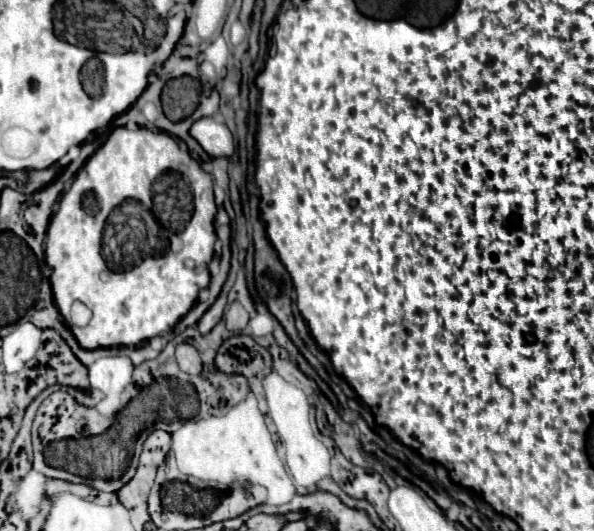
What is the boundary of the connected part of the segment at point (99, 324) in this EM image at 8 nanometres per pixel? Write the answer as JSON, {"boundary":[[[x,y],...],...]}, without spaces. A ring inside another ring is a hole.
{"boundary":[[[116,128],[116,130],[114,130],[114,132],[112,132],[112,134],[110,134],[110,138],[108,138],[108,140],[106,140],[106,144],[104,144],[104,146],[102,146],[102,148],[100,148],[100,150],[96,150],[96,152],[94,152],[94,154],[92,154],[92,156],[90,156],[90,160],[86,160],[86,164],[84,164],[84,166],[82,166],[82,168],[80,168],[80,172],[78,172],[78,174],[76,174],[76,178],[74,178],[74,182],[72,182],[72,186],[70,186],[70,190],[66,190],[66,192],[64,192],[64,194],[62,194],[62,198],[60,198],[60,208],[58,208],[58,212],[54,212],[54,216],[52,216],[52,220],[50,220],[50,226],[48,226],[48,232],[46,232],[46,246],[44,246],[44,248],[46,248],[46,264],[48,264],[48,266],[50,266],[50,270],[52,270],[52,272],[50,272],[50,286],[52,286],[52,294],[54,294],[54,302],[56,302],[56,308],[58,308],[58,312],[60,312],[60,314],[62,314],[62,316],[64,316],[64,318],[70,318],[70,306],[72,306],[72,302],[74,302],[74,300],[80,300],[80,302],[82,302],[82,304],[86,304],[86,306],[88,306],[88,308],[90,308],[90,310],[92,310],[92,320],[90,320],[90,324],[88,324],[88,326],[86,326],[86,328],[70,328],[70,330],[72,330],[72,334],[74,334],[74,338],[76,338],[76,340],[78,340],[78,344],[80,344],[80,346],[82,346],[82,348],[84,348],[84,350],[96,350],[96,348],[116,348],[116,346],[128,346],[128,348],[130,348],[130,346],[136,346],[136,344],[140,344],[140,342],[144,342],[144,340],[150,340],[150,338],[154,338],[154,336],[158,336],[158,334],[164,334],[164,332],[166,332],[166,330],[170,330],[170,328],[174,328],[174,324],[176,324],[176,322],[178,322],[178,320],[180,320],[180,318],[182,318],[182,316],[184,316],[184,314],[186,314],[186,312],[188,312],[188,310],[190,310],[190,308],[192,308],[192,306],[194,306],[194,302],[196,302],[196,296],[198,296],[198,292],[200,292],[200,290],[202,290],[202,288],[206,288],[206,286],[208,286],[208,282],[210,282],[210,274],[208,274],[208,262],[210,262],[210,260],[212,260],[212,256],[214,256],[214,242],[216,242],[216,232],[214,232],[214,214],[216,214],[216,204],[214,204],[214,194],[212,194],[212,176],[210,176],[210,174],[208,174],[208,172],[204,172],[204,170],[202,170],[202,168],[200,168],[200,164],[198,164],[198,162],[196,162],[196,160],[192,160],[192,158],[190,158],[190,154],[188,154],[188,152],[186,152],[186,150],[180,150],[180,146],[178,146],[178,142],[176,142],[176,138],[172,138],[172,136],[168,136],[168,134],[166,134],[166,132],[158,132],[158,130],[148,130],[148,128],[138,128],[138,130],[128,130],[128,128]],[[176,174],[180,174],[180,178],[182,178],[182,180],[184,180],[184,184],[186,184],[186,186],[184,186],[184,184],[182,184],[182,182],[178,182],[178,188],[176,188]],[[174,188],[176,188],[176,190],[178,190],[178,198],[176,198],[176,200],[170,200],[170,204],[168,204],[168,214],[166,214],[166,208],[164,208],[164,212],[160,212],[160,214],[158,214],[158,220],[160,220],[160,224],[162,224],[162,228],[164,228],[164,230],[170,230],[170,232],[172,232],[172,234],[170,234],[170,249],[169,249],[169,250],[167,250],[167,251],[166,251],[166,254],[164,254],[164,256],[162,256],[162,258],[158,258],[158,260],[154,260],[154,258],[148,258],[148,260],[144,260],[144,262],[142,262],[142,264],[140,264],[140,268],[134,268],[134,270],[130,270],[130,272],[126,272],[126,274],[114,274],[114,272],[110,272],[110,270],[108,270],[108,268],[106,268],[106,262],[104,262],[104,260],[102,260],[102,256],[100,256],[100,242],[102,242],[102,230],[104,230],[104,222],[106,222],[106,218],[108,218],[108,214],[110,214],[110,212],[112,212],[112,210],[114,210],[114,208],[116,208],[116,206],[118,206],[118,204],[122,204],[122,202],[124,202],[124,200],[126,200],[126,198],[132,198],[132,200],[138,200],[138,202],[142,202],[142,206],[144,206],[144,208],[148,208],[148,210],[150,210],[150,208],[152,208],[152,206],[154,206],[154,198],[152,198],[152,196],[156,196],[156,198],[170,198],[170,192],[172,192],[172,190],[174,190]]]}

